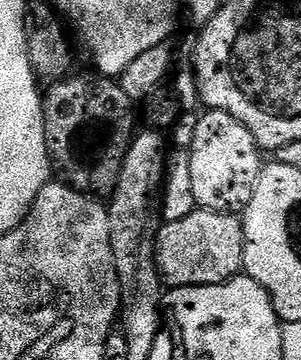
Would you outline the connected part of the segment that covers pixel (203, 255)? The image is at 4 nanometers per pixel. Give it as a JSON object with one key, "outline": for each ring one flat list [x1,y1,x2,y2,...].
{"outline":[[197,209,190,213,190,217,182,217,182,221,170,221,159,228,156,237,156,265,160,268,161,280,169,288,173,287,213,287,219,283,226,283,229,279,237,278,244,271,244,225,241,216,226,211,205,211]]}

